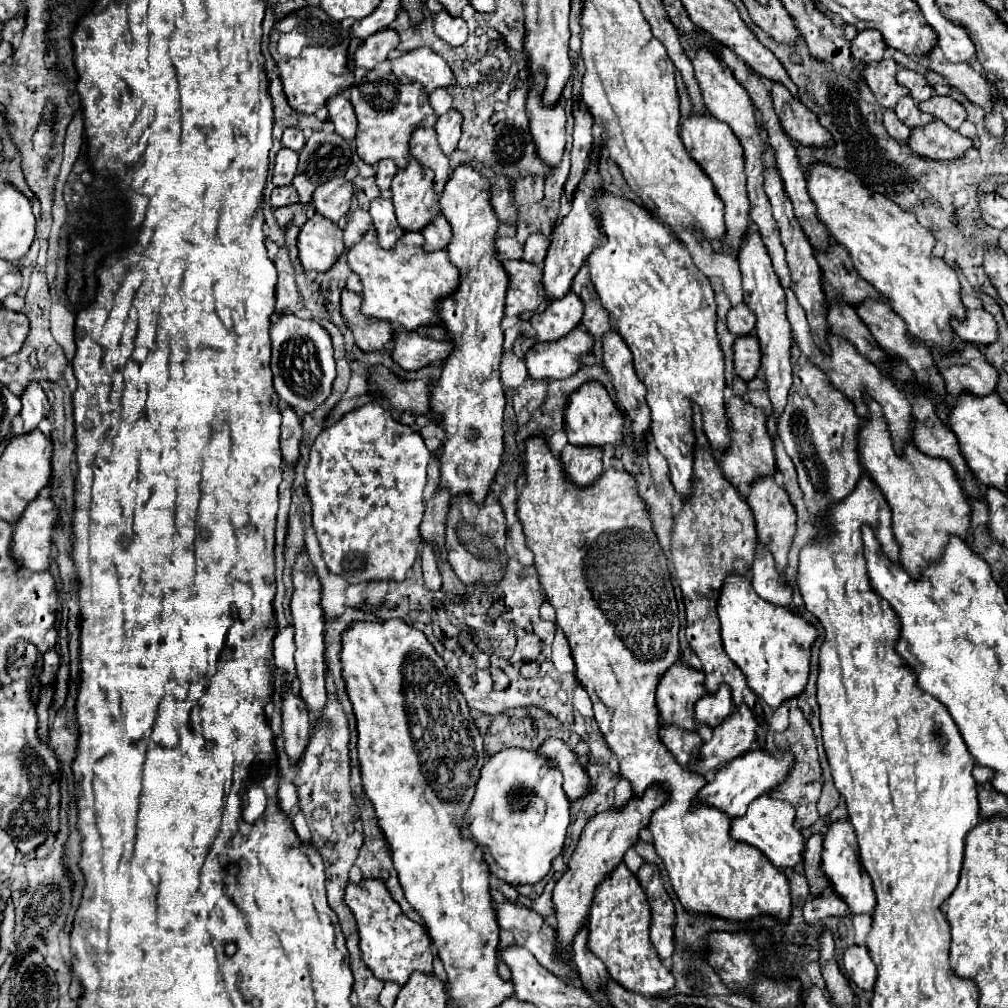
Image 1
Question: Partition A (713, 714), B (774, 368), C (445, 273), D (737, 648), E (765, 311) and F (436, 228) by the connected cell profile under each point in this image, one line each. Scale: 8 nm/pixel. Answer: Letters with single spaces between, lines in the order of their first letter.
A
B E
C
D
F

